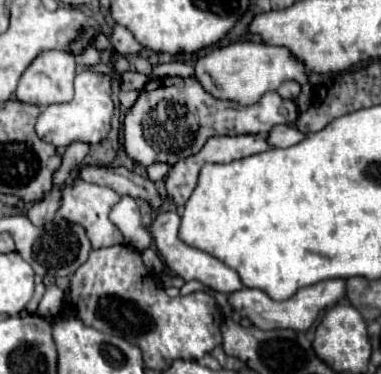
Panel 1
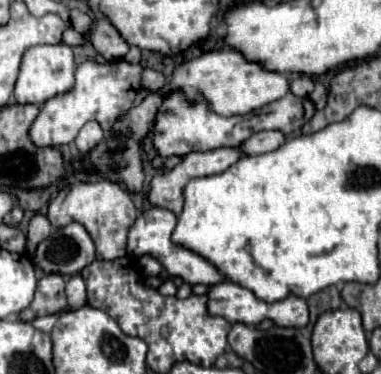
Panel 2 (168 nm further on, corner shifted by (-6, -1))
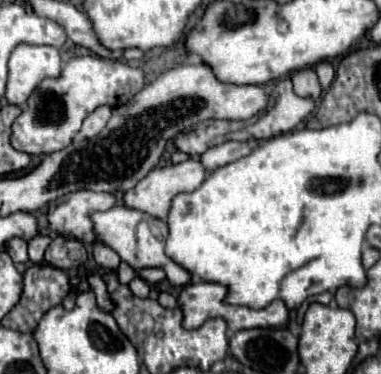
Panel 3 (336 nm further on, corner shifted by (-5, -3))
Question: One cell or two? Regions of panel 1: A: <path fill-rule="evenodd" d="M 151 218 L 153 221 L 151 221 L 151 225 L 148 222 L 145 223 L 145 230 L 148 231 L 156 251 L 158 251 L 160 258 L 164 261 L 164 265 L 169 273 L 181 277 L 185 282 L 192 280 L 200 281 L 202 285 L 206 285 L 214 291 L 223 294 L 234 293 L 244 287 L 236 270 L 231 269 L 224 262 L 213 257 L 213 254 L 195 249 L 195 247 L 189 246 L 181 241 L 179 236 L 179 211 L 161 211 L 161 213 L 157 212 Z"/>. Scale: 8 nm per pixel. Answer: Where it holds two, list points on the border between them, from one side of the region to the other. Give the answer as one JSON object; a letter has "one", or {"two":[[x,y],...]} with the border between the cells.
{"A":"one"}

